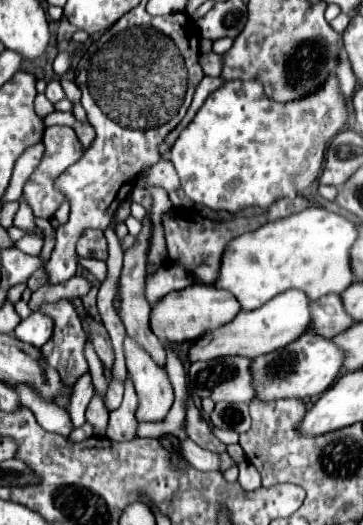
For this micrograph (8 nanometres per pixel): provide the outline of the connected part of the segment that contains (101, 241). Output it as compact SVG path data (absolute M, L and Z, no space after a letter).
M86 229L82 233L82 237L78 239L76 253L80 257L90 257L90 259L106 261L106 257L108 257L108 245L106 245L104 231L100 231L100 229Z

